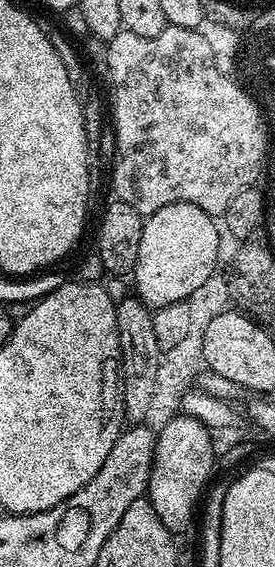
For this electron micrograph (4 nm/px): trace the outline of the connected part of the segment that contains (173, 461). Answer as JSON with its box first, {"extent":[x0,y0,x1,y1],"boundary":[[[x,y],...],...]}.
{"extent":[148,413,216,537],"boundary":[[[181,413],[175,414],[156,433],[148,498],[152,509],[156,509],[156,517],[160,517],[175,537],[181,537],[193,523],[195,526],[200,500],[211,482],[210,474],[216,461],[211,436],[212,432],[199,420]]]}

